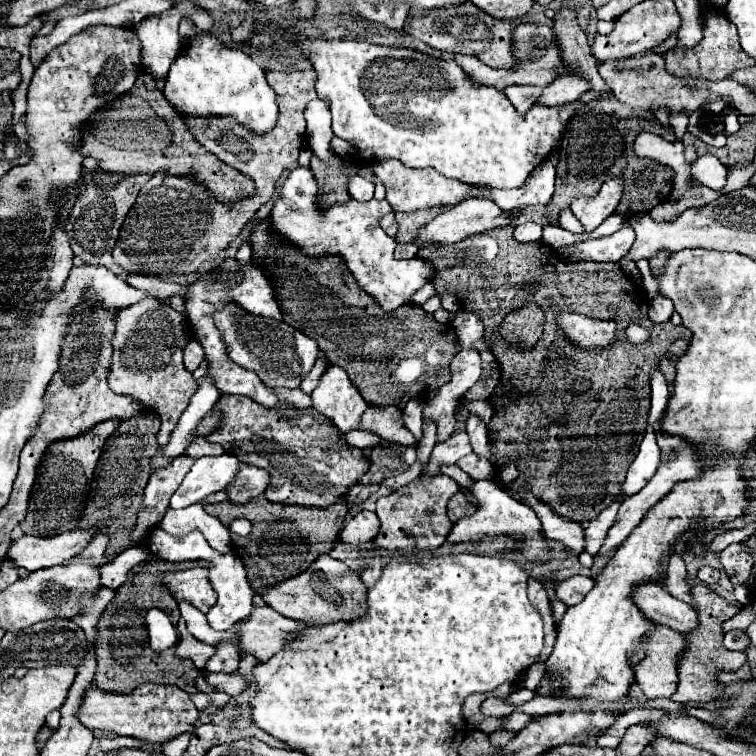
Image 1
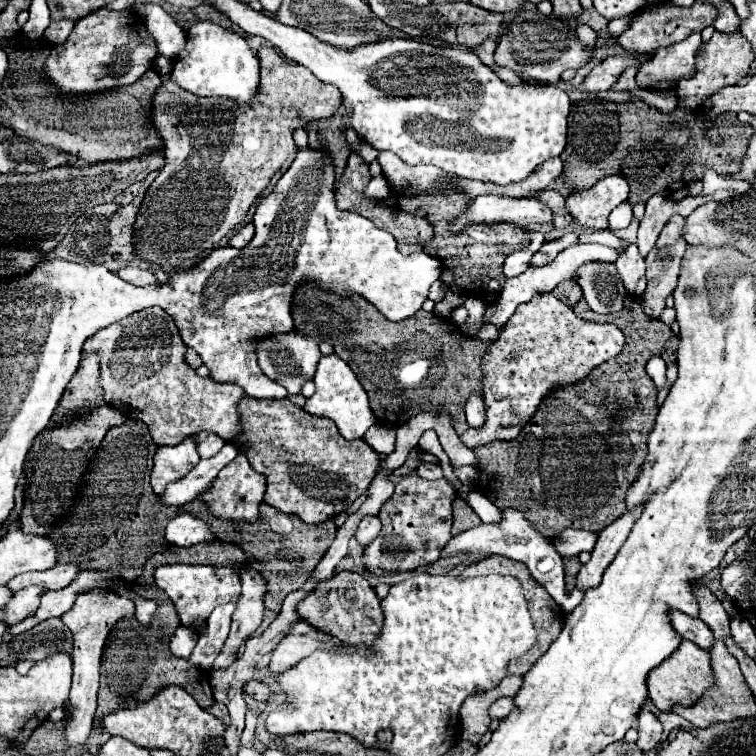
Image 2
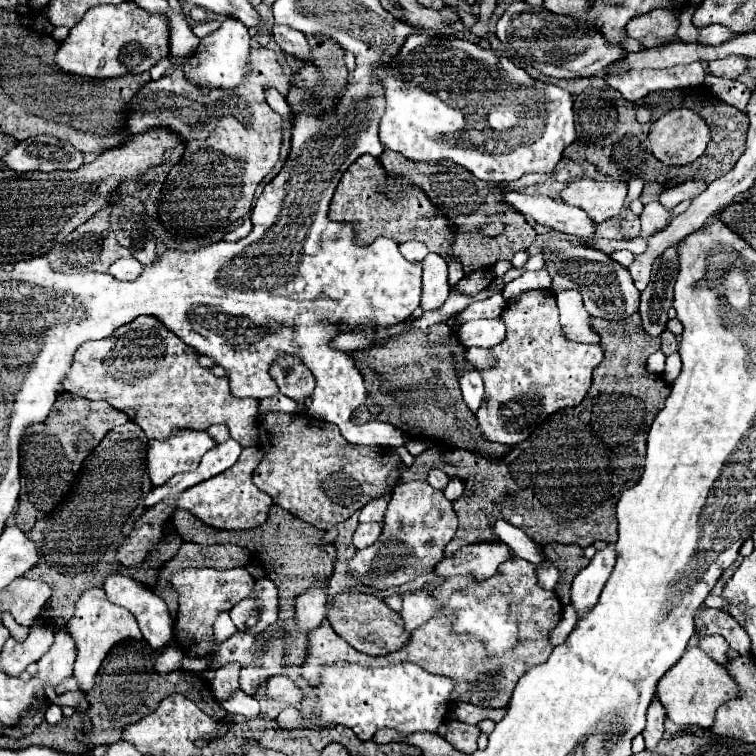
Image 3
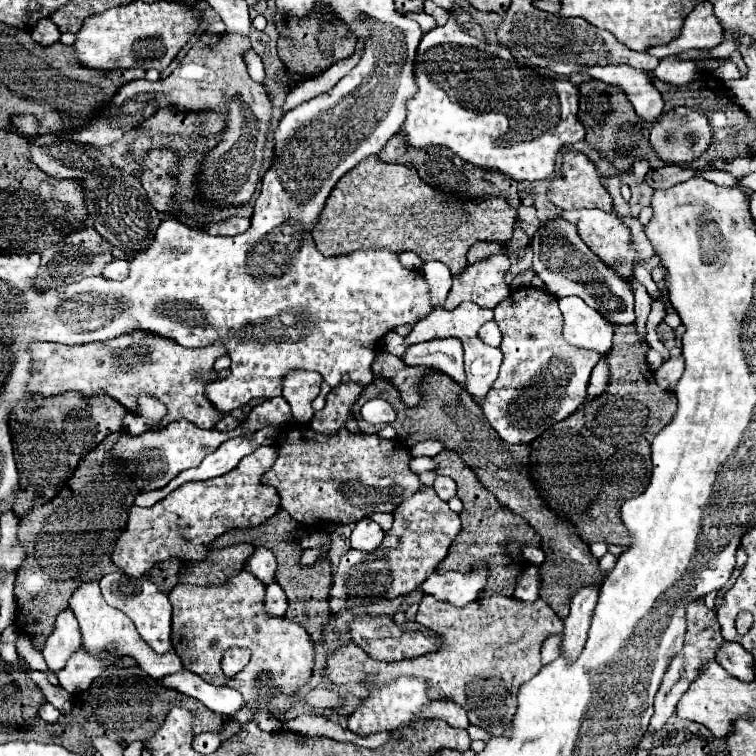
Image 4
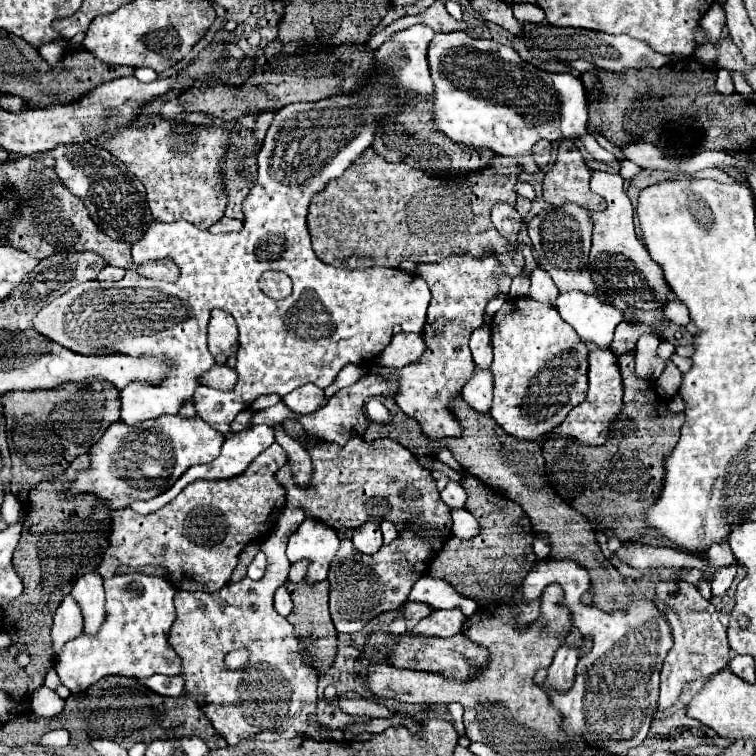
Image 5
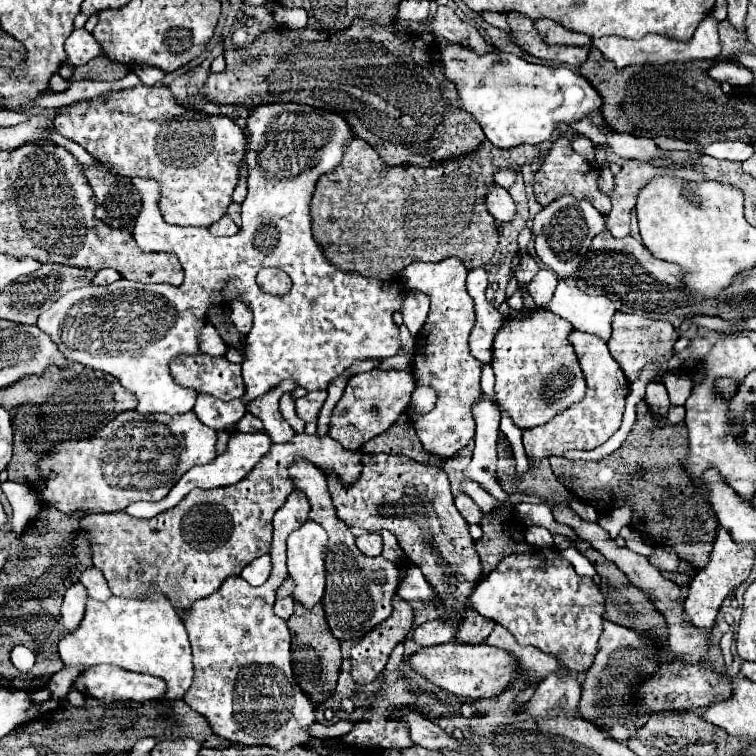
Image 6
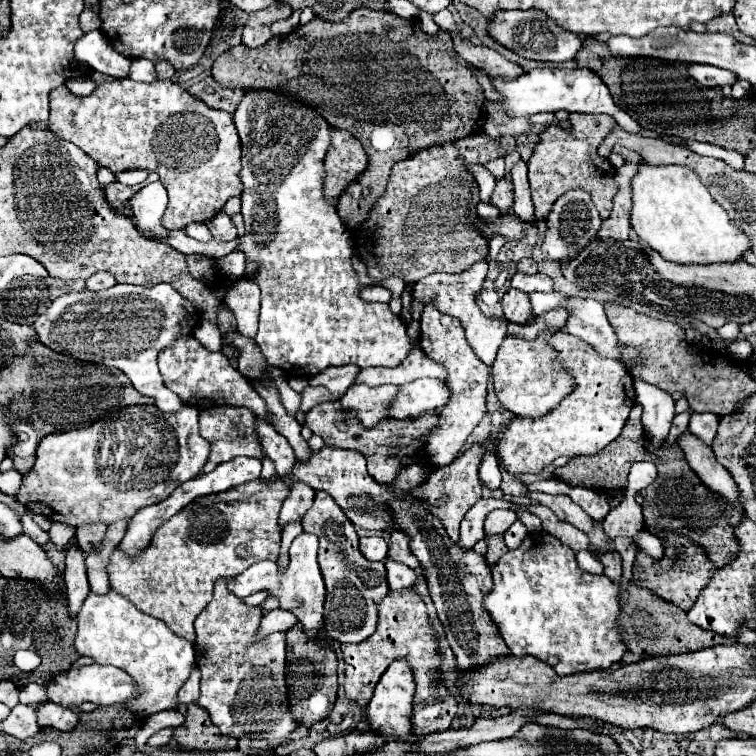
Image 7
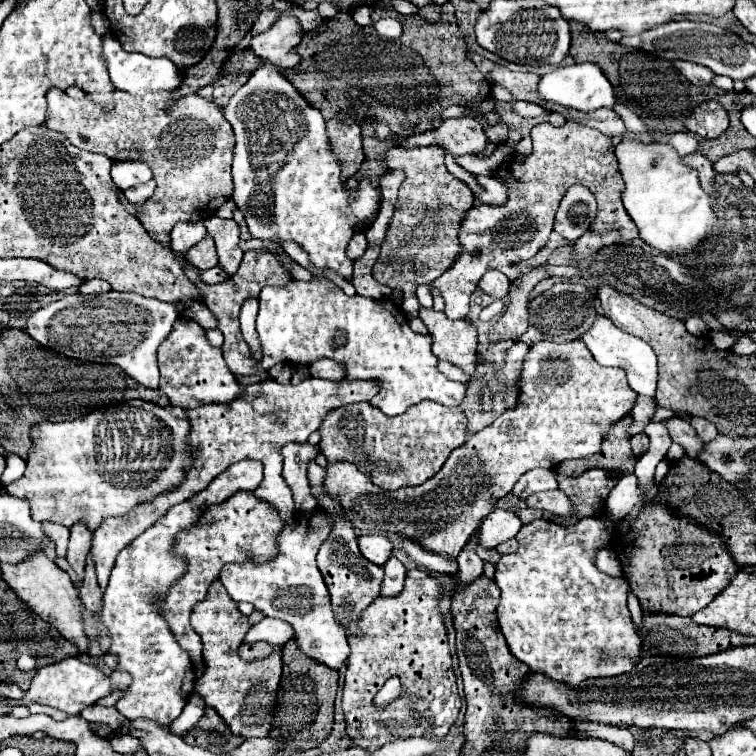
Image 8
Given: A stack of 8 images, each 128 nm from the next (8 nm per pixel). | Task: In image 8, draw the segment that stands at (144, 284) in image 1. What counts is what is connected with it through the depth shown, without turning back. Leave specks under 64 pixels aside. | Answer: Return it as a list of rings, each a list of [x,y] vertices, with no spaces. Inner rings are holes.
[[[94,278],[90,282],[84,282],[78,288],[80,294],[104,294],[104,292],[110,292],[110,290],[112,290],[110,284],[106,284],[106,280],[98,280],[98,278]]]

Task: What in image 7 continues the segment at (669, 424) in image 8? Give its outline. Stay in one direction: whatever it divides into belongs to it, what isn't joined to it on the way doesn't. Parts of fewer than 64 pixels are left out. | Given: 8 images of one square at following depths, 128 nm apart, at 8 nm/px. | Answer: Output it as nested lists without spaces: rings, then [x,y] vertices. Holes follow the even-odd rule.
[[[682,432],[678,436],[678,446],[684,450],[690,468],[694,472],[698,472],[700,480],[710,490],[720,492],[720,496],[726,496],[726,500],[732,500],[732,504],[740,506],[740,496],[736,492],[736,484],[734,484],[732,476],[726,472],[726,468],[720,468],[710,446],[706,446],[700,438],[696,438],[690,432]]]

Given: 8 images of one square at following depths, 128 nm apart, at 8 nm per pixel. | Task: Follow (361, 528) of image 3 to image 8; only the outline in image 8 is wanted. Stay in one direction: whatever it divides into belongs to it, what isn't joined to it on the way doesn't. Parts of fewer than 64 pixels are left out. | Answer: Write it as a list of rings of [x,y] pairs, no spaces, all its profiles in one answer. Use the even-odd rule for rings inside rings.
[[[384,534],[360,536],[358,546],[360,546],[362,556],[378,566],[384,566],[388,562],[388,558],[392,556],[392,542]]]

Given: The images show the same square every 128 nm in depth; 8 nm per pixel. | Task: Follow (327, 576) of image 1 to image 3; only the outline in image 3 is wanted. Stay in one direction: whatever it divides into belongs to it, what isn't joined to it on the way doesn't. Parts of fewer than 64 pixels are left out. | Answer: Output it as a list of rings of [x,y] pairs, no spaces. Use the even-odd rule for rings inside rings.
[[[358,592],[338,594],[332,606],[328,608],[328,622],[332,624],[334,632],[338,632],[338,636],[342,636],[352,648],[370,656],[384,656],[396,652],[410,642],[410,634],[404,630],[400,614],[390,610],[380,598],[368,594],[358,594]]]

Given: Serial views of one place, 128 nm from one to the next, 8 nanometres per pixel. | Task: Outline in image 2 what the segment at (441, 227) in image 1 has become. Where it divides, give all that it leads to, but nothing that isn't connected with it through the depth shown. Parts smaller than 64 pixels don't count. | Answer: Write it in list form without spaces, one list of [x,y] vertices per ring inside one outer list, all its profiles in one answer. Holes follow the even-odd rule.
[[[484,194],[474,198],[474,202],[468,206],[468,210],[450,226],[452,232],[460,232],[470,224],[498,224],[508,222],[522,228],[528,228],[530,224],[554,224],[554,214],[548,204],[542,204],[538,198],[510,198],[510,196],[494,196]]]

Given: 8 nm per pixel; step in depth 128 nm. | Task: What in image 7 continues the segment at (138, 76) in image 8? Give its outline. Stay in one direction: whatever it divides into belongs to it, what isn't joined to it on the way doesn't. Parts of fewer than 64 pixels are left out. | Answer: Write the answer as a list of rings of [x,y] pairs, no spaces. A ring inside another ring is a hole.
[[[94,30],[94,32],[84,34],[76,42],[74,48],[76,48],[76,58],[80,62],[86,62],[92,70],[102,72],[112,78],[118,78],[118,80],[130,78],[132,60],[122,56],[120,52],[116,52],[114,46],[104,36],[104,32]],[[162,60],[162,62],[156,62],[156,78],[158,80],[172,80],[176,76],[176,70],[170,62]]]

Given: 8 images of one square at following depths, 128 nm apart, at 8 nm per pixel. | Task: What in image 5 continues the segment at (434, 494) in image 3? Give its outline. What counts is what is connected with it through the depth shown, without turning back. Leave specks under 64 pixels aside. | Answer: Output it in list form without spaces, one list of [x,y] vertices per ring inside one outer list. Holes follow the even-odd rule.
[[[408,526],[398,538],[382,546],[376,554],[366,556],[358,552],[350,538],[346,538],[342,532],[336,532],[340,538],[340,548],[330,564],[328,570],[328,582],[330,582],[330,614],[334,620],[334,626],[338,634],[354,634],[364,630],[364,626],[374,620],[376,616],[398,610],[406,598],[414,582],[426,572],[434,550],[438,550],[444,542],[444,538],[438,538],[436,544],[426,542],[424,534],[414,534]]]

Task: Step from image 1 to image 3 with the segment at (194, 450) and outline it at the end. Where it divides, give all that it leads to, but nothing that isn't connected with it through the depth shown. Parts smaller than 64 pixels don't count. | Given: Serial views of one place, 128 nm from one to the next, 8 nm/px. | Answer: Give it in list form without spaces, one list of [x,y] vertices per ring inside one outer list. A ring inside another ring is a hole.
[[[214,424],[208,428],[208,434],[216,440],[216,444],[220,442],[226,442],[230,438],[230,432],[228,432],[228,426],[226,424]]]

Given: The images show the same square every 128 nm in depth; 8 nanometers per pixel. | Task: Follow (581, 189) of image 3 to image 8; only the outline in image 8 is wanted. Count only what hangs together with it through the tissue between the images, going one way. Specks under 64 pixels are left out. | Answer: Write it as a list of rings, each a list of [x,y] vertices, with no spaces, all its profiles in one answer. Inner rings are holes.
[[[566,122],[560,128],[554,128],[552,124],[534,126],[532,142],[534,146],[530,156],[520,160],[516,154],[510,154],[494,174],[508,186],[506,204],[472,206],[460,224],[458,238],[462,250],[454,264],[434,282],[434,286],[446,300],[444,314],[450,320],[466,318],[470,296],[476,290],[480,278],[486,274],[486,270],[494,268],[508,272],[512,266],[530,260],[538,254],[538,250],[546,246],[554,226],[554,214],[558,210],[558,204],[564,198],[566,190],[574,184],[590,188],[590,192],[598,200],[598,214],[590,228],[592,232],[618,230],[622,244],[638,238],[638,228],[624,212],[620,200],[624,184],[618,176],[612,138],[584,124]]]

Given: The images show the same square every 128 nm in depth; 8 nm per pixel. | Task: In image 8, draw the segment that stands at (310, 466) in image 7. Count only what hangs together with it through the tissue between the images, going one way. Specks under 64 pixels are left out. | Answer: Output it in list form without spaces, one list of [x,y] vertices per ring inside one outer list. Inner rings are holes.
[[[582,340],[568,344],[536,342],[534,346],[530,346],[530,352],[526,354],[522,364],[518,394],[520,396],[512,408],[508,408],[494,424],[486,426],[466,444],[456,448],[446,464],[440,468],[440,472],[420,486],[386,492],[372,484],[366,474],[358,472],[354,464],[338,462],[326,466],[328,476],[324,482],[324,490],[342,504],[354,528],[370,532],[396,532],[404,538],[410,538],[428,552],[456,558],[458,552],[462,552],[464,544],[470,540],[470,536],[480,528],[482,520],[492,512],[496,502],[512,490],[522,474],[534,468],[556,468],[564,460],[584,458],[598,452],[602,436],[608,432],[608,428],[612,428],[614,422],[630,412],[638,396],[628,386],[626,372],[622,368],[600,366]]]

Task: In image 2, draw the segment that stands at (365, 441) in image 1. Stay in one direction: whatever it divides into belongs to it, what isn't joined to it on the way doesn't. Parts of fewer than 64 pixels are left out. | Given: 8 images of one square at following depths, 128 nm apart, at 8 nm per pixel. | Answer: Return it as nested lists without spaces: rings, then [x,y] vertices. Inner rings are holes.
[[[374,424],[374,428],[370,428],[370,432],[366,432],[364,440],[374,446],[374,450],[382,456],[388,456],[394,452],[396,448],[396,434],[394,434],[394,428],[388,428],[388,426],[380,426],[380,424]]]

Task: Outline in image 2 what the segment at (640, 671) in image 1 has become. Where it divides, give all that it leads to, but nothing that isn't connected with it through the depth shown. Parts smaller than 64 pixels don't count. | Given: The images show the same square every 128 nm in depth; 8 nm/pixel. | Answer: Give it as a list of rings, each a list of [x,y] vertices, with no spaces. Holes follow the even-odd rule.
[[[682,640],[678,652],[674,652],[674,656],[670,656],[670,660],[662,662],[658,668],[654,668],[654,672],[650,672],[648,692],[650,692],[652,704],[658,710],[670,712],[674,704],[694,706],[694,702],[698,702],[704,696],[704,692],[710,690],[712,684],[714,684],[714,672],[710,666],[710,654],[704,652],[702,648],[698,648],[694,642]]]

